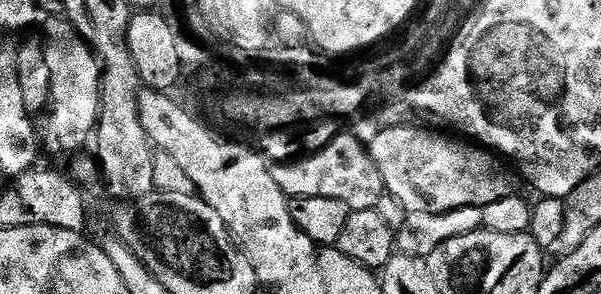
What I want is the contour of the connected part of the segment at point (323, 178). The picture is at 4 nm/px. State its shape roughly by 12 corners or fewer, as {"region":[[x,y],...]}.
{"region":[[339,134],[270,169],[288,198],[377,208],[386,192],[369,147]]}

